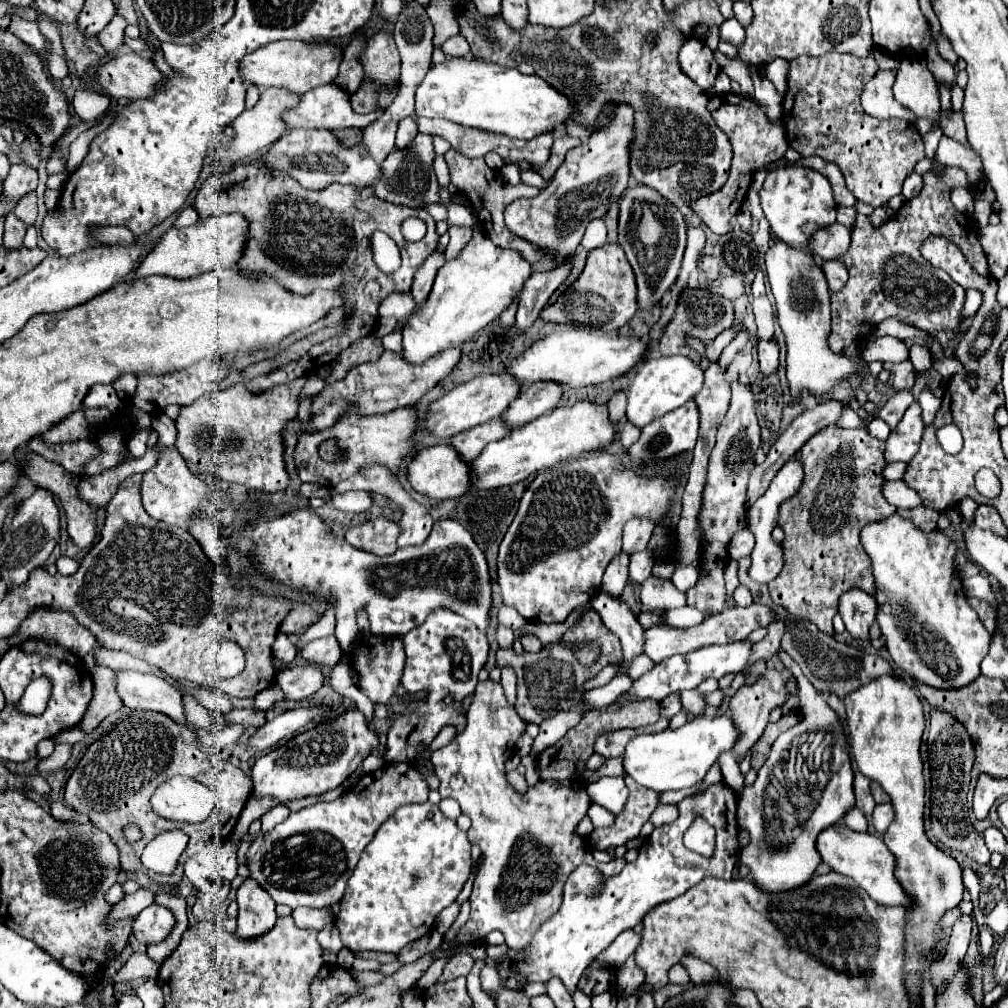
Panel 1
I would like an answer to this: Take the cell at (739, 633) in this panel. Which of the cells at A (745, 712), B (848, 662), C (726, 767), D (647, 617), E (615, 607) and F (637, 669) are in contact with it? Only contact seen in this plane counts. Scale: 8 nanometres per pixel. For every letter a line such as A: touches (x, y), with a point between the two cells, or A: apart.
A: apart
B: touches (768, 606)
C: apart
D: touches (653, 626)
E: touches (643, 641)
F: touches (648, 658)

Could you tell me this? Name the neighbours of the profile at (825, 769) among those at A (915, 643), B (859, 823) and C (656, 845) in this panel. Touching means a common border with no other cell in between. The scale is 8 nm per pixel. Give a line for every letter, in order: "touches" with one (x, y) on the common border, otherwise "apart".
A: apart
B: touches (846, 812)
C: touches (735, 814)

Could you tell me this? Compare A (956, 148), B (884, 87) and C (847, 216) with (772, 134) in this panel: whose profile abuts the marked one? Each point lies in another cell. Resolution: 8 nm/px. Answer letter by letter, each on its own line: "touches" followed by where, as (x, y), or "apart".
A: apart
B: apart
C: apart

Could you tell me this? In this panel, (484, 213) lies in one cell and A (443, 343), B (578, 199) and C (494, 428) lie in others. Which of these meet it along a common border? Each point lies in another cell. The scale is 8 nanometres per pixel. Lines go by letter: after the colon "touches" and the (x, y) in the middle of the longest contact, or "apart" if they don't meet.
A: touches (504, 248)
B: touches (522, 237)
C: apart

